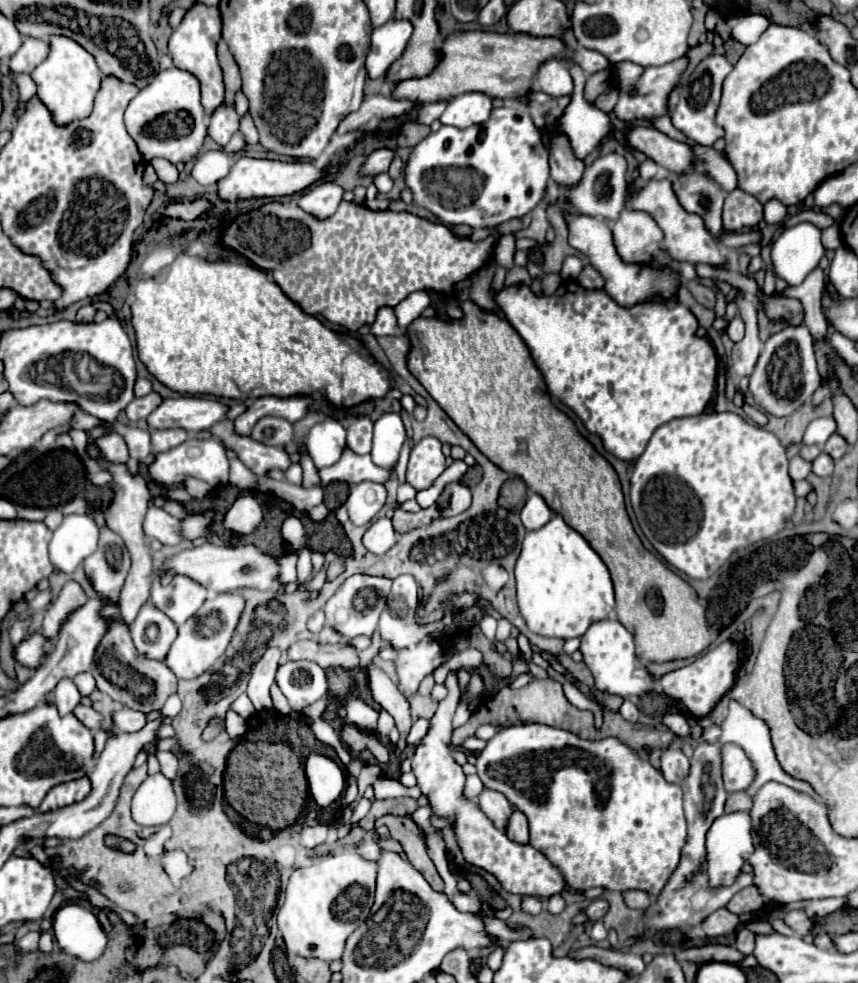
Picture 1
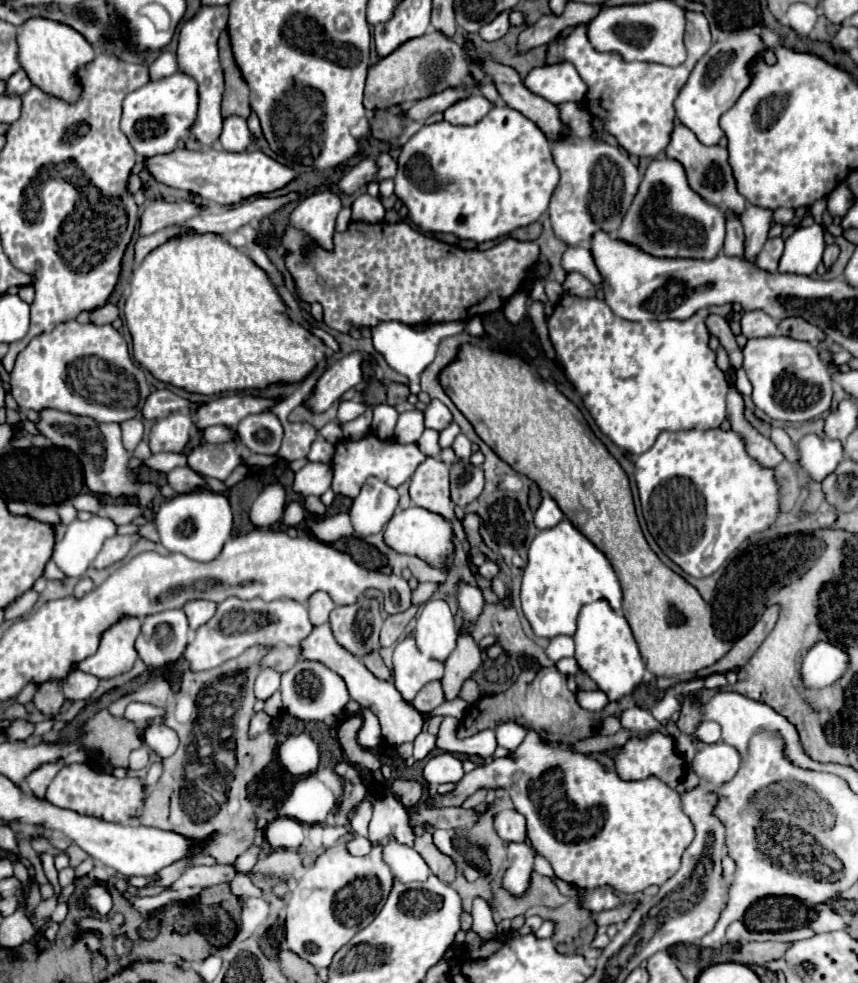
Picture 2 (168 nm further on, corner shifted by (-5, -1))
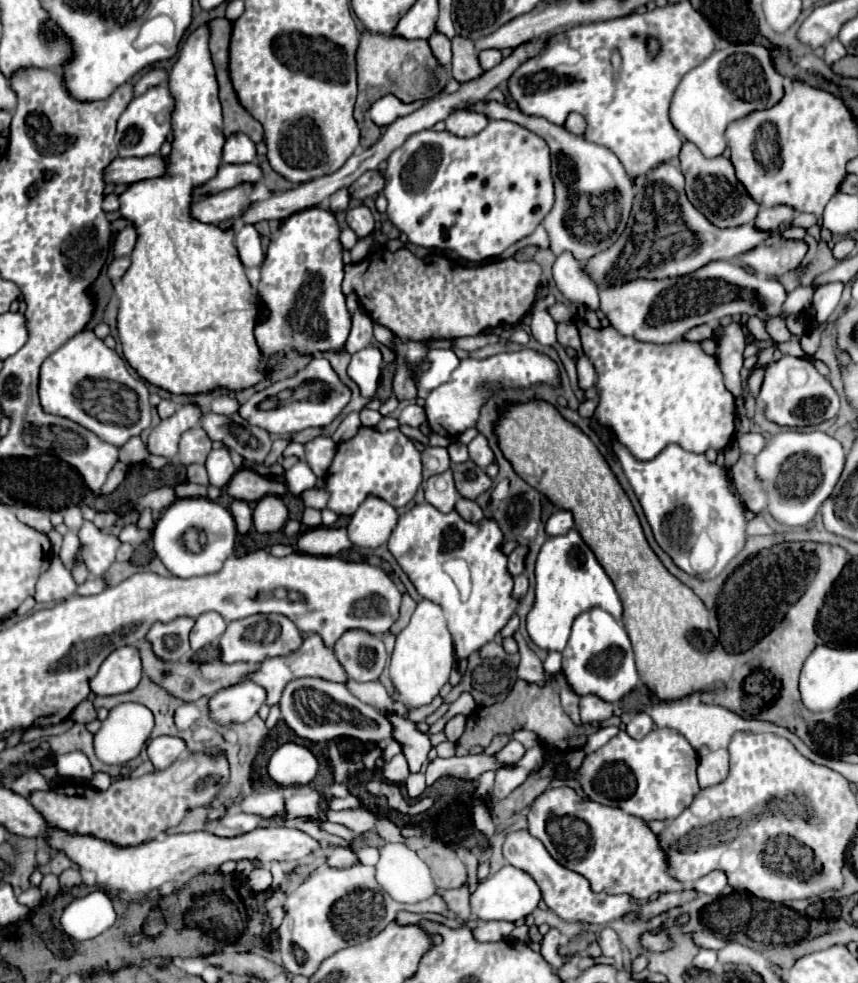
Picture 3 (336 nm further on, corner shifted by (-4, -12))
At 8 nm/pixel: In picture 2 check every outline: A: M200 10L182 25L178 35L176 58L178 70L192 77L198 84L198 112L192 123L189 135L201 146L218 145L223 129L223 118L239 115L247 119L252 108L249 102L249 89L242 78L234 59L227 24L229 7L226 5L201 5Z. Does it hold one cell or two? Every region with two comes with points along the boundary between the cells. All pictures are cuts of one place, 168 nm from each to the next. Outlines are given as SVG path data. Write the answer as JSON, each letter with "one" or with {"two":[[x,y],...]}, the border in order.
{"A":{"two":[[226,30],[219,35],[216,42],[224,80],[220,102],[220,114],[223,117]]}}

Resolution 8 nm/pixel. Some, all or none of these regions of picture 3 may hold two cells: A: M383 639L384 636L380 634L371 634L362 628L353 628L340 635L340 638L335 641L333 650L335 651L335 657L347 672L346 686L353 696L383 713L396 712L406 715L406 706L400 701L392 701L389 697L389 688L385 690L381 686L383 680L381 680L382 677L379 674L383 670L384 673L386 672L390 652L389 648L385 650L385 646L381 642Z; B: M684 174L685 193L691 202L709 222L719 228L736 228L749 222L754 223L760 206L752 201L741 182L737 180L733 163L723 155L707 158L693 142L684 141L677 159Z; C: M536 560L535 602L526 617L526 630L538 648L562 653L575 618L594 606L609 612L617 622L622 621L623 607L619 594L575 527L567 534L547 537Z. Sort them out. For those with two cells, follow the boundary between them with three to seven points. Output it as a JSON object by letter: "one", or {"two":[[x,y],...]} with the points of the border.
{"A":{"two":[[348,679],[352,678],[361,682],[374,679],[380,680]]},"B":"one","C":"one"}

